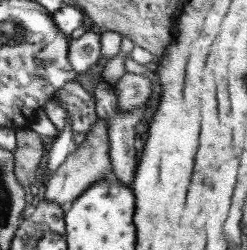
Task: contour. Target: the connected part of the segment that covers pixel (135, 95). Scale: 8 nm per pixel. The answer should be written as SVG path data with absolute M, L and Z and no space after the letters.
M125 72L112 86L119 110L133 110L145 104L152 94L152 83L147 77Z

